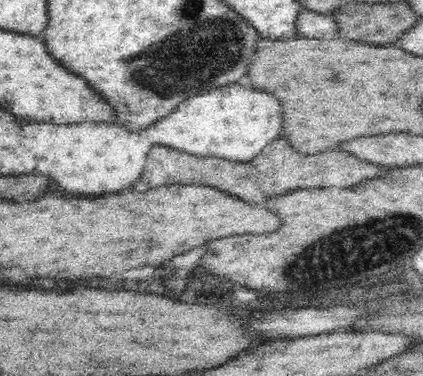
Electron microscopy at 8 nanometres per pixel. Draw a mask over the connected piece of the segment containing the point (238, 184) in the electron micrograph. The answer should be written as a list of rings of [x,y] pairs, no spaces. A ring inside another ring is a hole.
[[[281,137],[271,142],[263,152],[249,162],[237,162],[219,157],[202,157],[172,149],[167,145],[155,145],[149,150],[143,180],[151,188],[163,184],[199,184],[229,192],[245,202],[265,202],[271,196],[285,194],[299,188],[329,188],[329,186],[355,186],[369,178],[369,162],[355,158],[341,150],[325,150],[317,156],[301,156]]]

